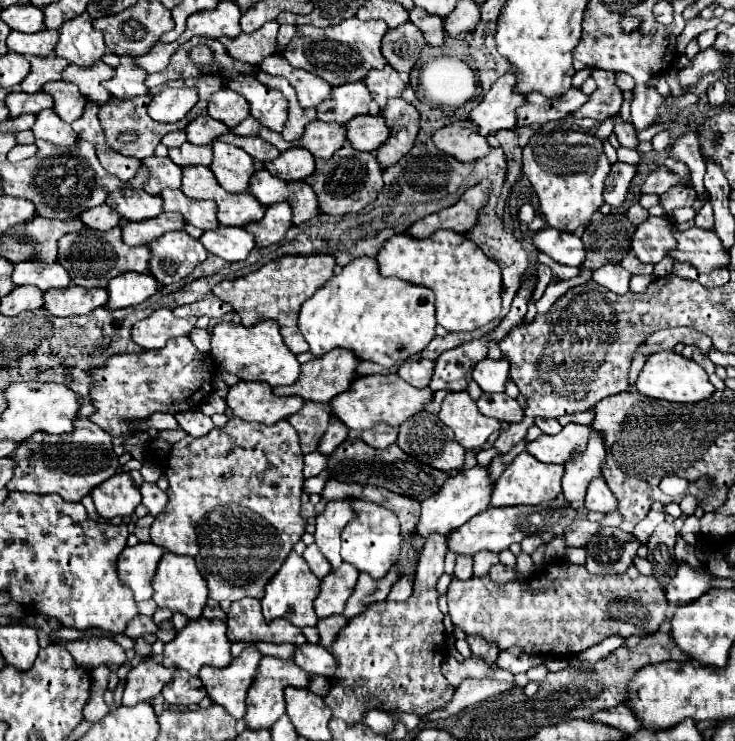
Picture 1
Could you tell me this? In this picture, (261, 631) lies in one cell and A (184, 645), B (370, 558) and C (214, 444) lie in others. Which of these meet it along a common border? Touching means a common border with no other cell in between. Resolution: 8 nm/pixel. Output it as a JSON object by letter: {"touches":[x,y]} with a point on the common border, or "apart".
{"A":{"touches":[226,633]},"B":"apart","C":{"touches":[245,597]}}

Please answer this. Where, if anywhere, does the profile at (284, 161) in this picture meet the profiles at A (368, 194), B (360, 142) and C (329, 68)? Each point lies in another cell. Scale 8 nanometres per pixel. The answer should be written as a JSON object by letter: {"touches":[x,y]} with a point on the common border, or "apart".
{"A":{"touches":[312,172]},"B":"apart","C":"apart"}

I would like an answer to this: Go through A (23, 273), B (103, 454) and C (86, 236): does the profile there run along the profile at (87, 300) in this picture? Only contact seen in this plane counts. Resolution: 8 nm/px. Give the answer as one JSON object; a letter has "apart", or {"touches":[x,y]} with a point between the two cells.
{"A":{"touches":[57,287]},"B":"apart","C":{"touches":[87,287]}}

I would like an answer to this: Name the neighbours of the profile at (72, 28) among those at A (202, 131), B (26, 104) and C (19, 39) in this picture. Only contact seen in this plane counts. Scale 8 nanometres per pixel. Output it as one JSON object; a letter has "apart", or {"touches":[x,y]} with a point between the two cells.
{"A":"apart","B":"apart","C":{"touches":[56,42]}}

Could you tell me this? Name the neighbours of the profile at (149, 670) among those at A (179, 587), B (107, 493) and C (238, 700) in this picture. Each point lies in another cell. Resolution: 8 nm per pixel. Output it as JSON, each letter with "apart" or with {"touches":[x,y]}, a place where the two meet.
{"A":"apart","B":"apart","C":"apart"}

